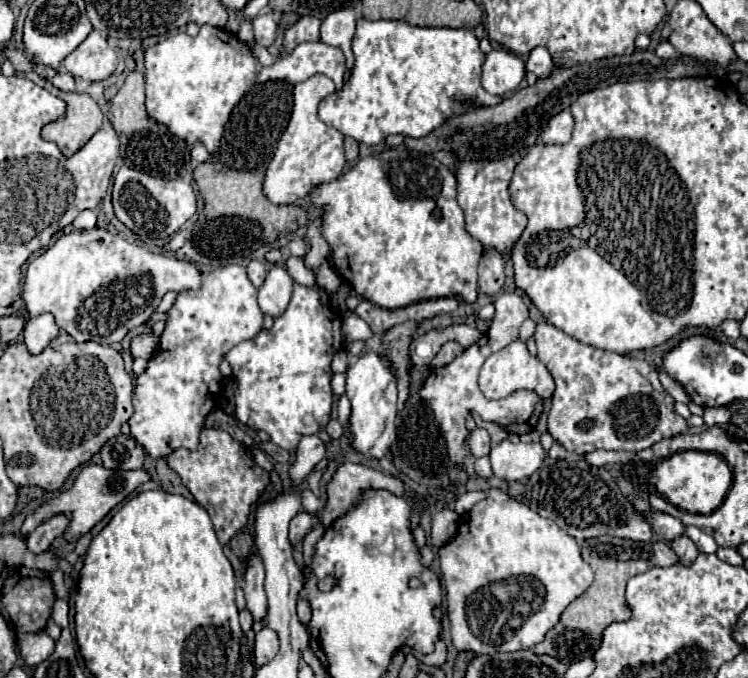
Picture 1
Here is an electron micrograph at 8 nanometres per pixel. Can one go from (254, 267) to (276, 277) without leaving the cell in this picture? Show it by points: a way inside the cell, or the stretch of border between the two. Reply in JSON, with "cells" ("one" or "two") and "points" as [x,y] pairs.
{"cells":"two","points":[[258,290],[261,287],[261,284],[263,284],[263,282],[265,281],[269,264]]}

